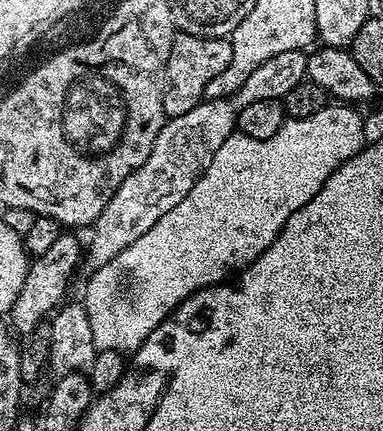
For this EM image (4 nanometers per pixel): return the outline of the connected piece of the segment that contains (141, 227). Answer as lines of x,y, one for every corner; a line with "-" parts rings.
305,51
279,53
275,57
263,61
263,65
251,69
251,77
247,77
247,81
243,81
240,89
234,95
230,95
228,99
202,101
199,105
195,105
195,109
191,109
179,117
166,118
159,137
155,137
155,145
151,145
151,154
147,156
147,161
143,161
143,165
139,165
139,169
132,171
123,181
123,185
119,185
119,189
115,189
115,197
111,197
111,201
107,201
103,213
99,213
99,217
91,224
93,236
90,237
89,243
87,239
87,250
83,255
84,270
87,269
86,272
89,273
98,271
103,265
107,265
107,261
119,257
119,253
123,253
123,249
127,249
127,245
131,245
131,241
139,241
139,237
143,237
143,233
147,233
147,229
151,229
151,225
155,225
155,221
159,221
159,217
163,217
163,213
175,209
175,205
179,205
179,201
183,201
183,197
187,197
187,193
191,193
191,185
195,185
197,178
207,169
211,157
215,157
215,149
219,149
219,145
223,145
227,136
234,134
237,115
243,109
243,105
251,105
251,101
263,101
264,99
284,100
285,95
291,93
291,89
295,89
295,85
306,82
306,69
307,55

